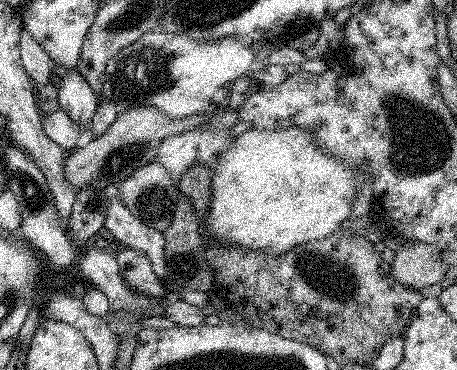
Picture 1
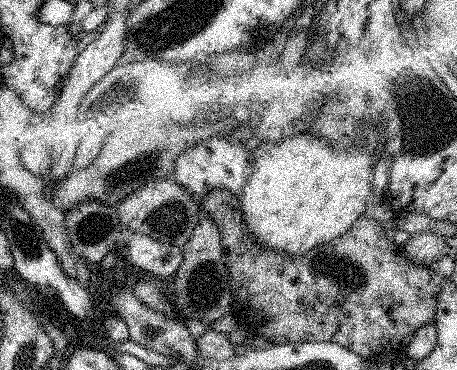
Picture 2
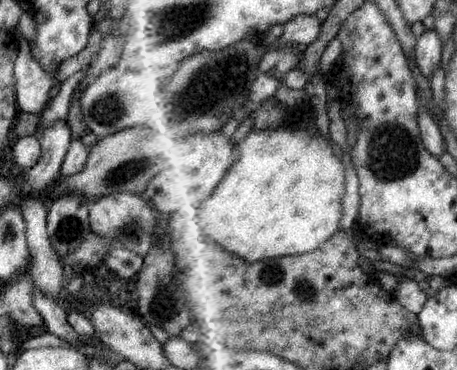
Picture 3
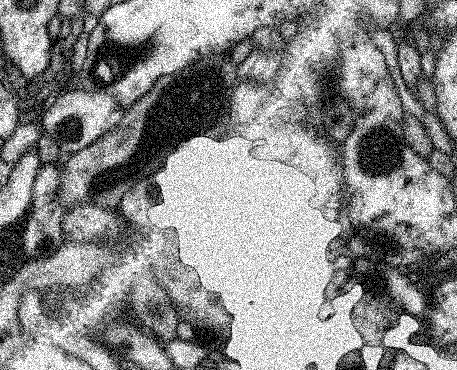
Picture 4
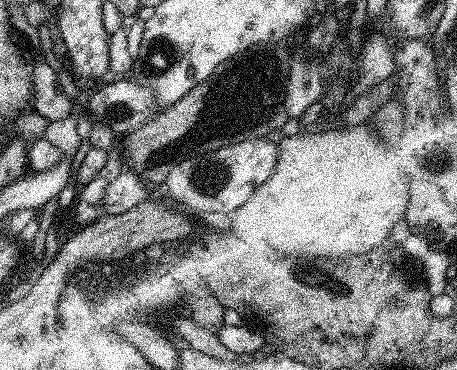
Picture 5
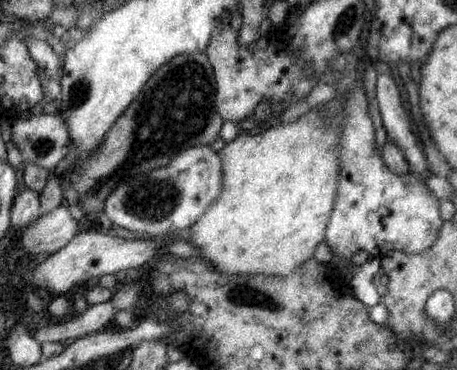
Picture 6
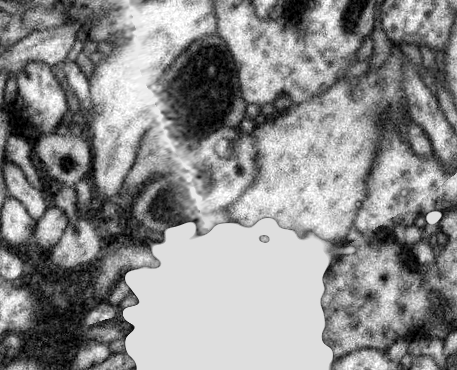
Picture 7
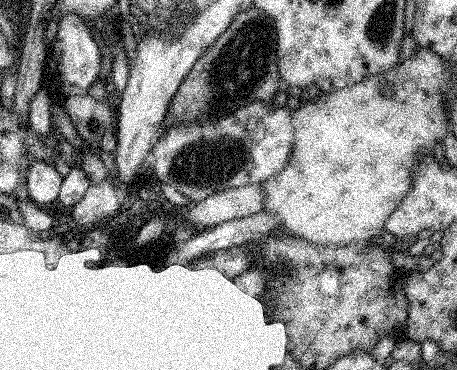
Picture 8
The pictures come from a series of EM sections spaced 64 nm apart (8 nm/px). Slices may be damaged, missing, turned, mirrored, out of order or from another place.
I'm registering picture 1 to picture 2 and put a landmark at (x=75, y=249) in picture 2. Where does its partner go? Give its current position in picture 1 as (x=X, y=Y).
(x=76, y=219)

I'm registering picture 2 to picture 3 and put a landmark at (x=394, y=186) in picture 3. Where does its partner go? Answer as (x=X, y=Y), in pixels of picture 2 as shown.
(x=435, y=157)

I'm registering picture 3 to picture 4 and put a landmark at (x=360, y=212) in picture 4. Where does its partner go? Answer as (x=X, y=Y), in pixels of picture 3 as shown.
(x=371, y=212)

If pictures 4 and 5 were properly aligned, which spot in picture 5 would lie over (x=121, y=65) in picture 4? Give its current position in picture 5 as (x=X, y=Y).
(x=175, y=54)

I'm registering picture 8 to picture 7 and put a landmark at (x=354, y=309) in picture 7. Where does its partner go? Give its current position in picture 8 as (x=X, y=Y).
(x=342, y=317)

